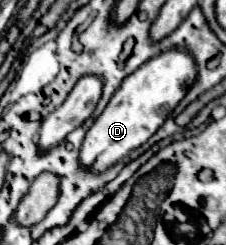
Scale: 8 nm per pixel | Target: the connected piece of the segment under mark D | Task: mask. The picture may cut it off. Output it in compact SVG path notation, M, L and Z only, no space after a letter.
M181 50L161 52L159 56L151 58L141 68L137 68L133 74L129 74L123 80L121 88L109 100L103 114L93 122L93 126L85 134L79 152L81 166L101 174L113 164L117 164L121 158L125 158L131 150L145 144L171 116L175 106L183 100L183 96L195 82L195 76L197 72L193 58Z

